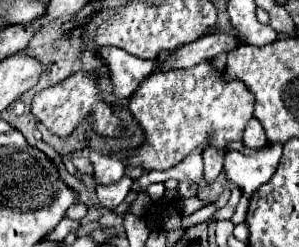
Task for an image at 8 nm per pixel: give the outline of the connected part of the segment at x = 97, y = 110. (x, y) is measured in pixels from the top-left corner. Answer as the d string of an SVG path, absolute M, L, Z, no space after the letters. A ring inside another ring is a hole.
M82 71L70 75L66 81L54 85L54 87L48 87L40 93L34 95L32 99L32 113L40 119L42 125L46 125L46 129L58 137L66 137L72 133L72 129L82 123L82 121L92 121L94 129L102 135L114 135L116 131L120 131L120 125L118 125L118 119L112 115L110 107L100 99L98 95L98 89L94 85L94 79L92 75L86 75Z

